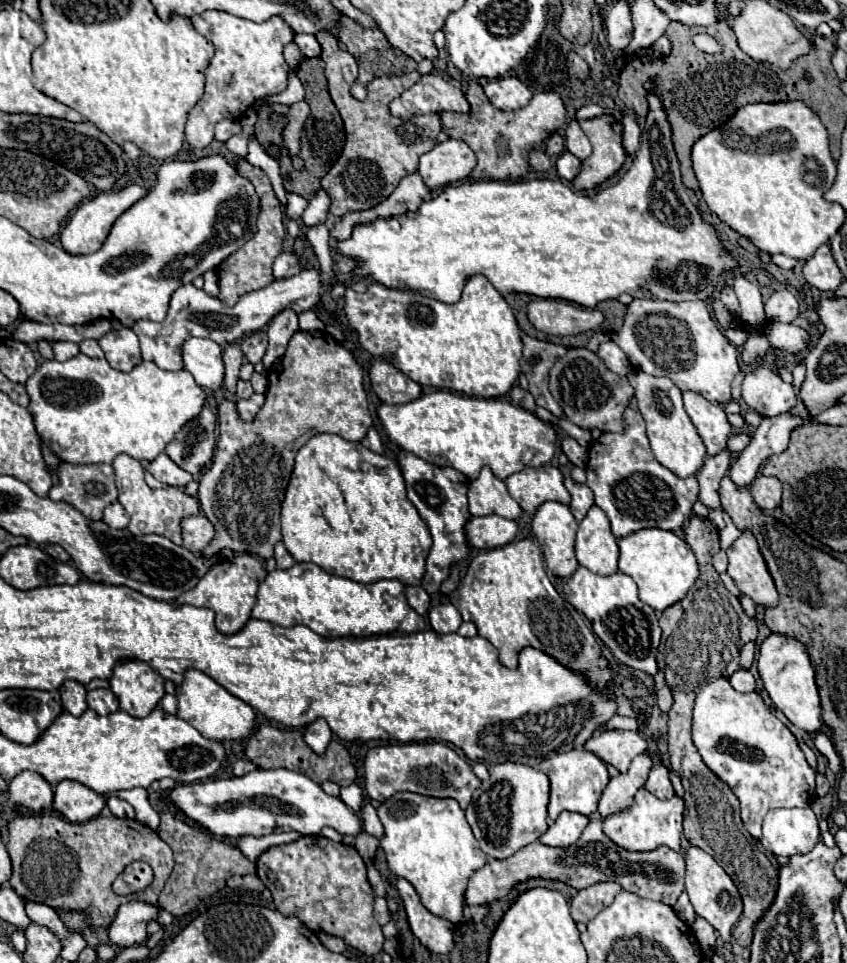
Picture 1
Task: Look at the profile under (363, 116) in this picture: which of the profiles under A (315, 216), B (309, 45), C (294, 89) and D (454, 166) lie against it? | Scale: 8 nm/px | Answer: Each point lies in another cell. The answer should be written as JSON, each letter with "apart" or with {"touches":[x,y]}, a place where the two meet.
{"A":{"touches":[328,198]},"B":{"touches":[319,45]},"C":"apart","D":{"touches":[423,154]}}

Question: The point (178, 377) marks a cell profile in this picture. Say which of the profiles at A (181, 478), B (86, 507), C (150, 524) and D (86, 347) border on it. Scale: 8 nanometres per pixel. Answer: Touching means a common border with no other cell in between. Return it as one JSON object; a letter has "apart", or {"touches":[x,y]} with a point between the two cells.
{"A":{"touches":[153,458]},"B":{"touches":[84,464]},"C":{"touches":[129,455]},"D":{"touches":[90,356]}}

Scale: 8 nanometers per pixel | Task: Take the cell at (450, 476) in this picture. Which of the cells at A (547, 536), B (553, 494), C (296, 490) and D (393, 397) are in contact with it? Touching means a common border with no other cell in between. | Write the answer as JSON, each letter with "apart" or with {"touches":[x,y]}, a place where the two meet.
{"A":"apart","B":"apart","C":{"touches":[419,515]},"D":"apart"}

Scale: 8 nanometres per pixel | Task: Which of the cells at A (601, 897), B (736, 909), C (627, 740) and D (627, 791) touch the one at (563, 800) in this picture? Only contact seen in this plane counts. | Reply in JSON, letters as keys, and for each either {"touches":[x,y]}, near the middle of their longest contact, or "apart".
{"A":"apart","B":"apart","C":{"touches":[595,754]},"D":{"touches":[602,793]}}

